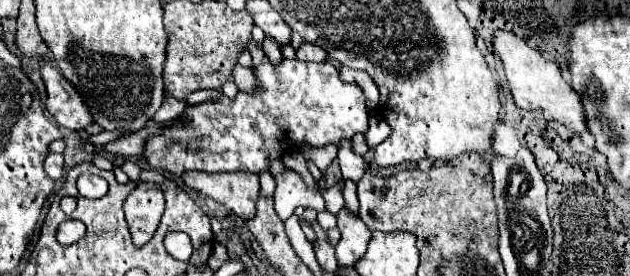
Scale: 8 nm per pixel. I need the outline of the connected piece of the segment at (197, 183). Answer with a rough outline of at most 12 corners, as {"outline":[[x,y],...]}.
{"outline":[[182,173],[186,187],[248,221],[256,213],[256,173]]}

